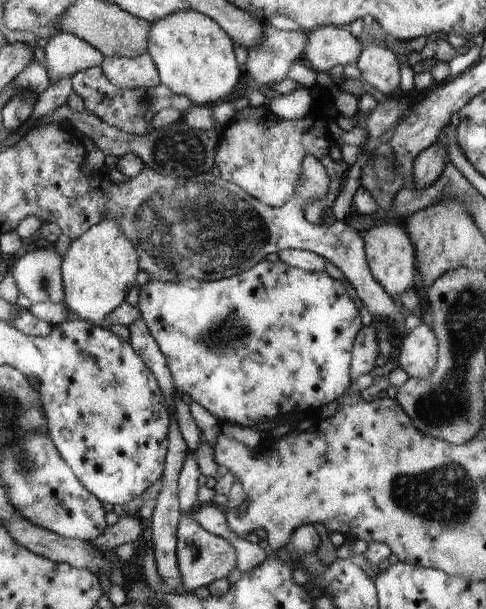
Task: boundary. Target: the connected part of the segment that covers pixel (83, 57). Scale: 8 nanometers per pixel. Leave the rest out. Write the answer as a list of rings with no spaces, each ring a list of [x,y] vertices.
[[[55,33],[44,47],[51,82],[70,78],[77,72],[97,67],[106,57],[90,43],[73,34]]]

